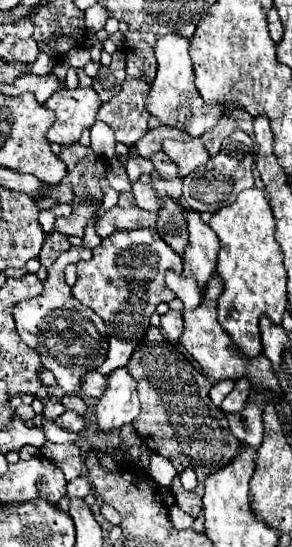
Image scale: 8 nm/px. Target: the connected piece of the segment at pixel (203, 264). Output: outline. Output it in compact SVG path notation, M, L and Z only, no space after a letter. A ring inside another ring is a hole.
M185 209L183 215L189 229L187 247L183 253L183 275L193 275L203 287L215 273L219 239L211 231L211 227L201 219L199 211Z

